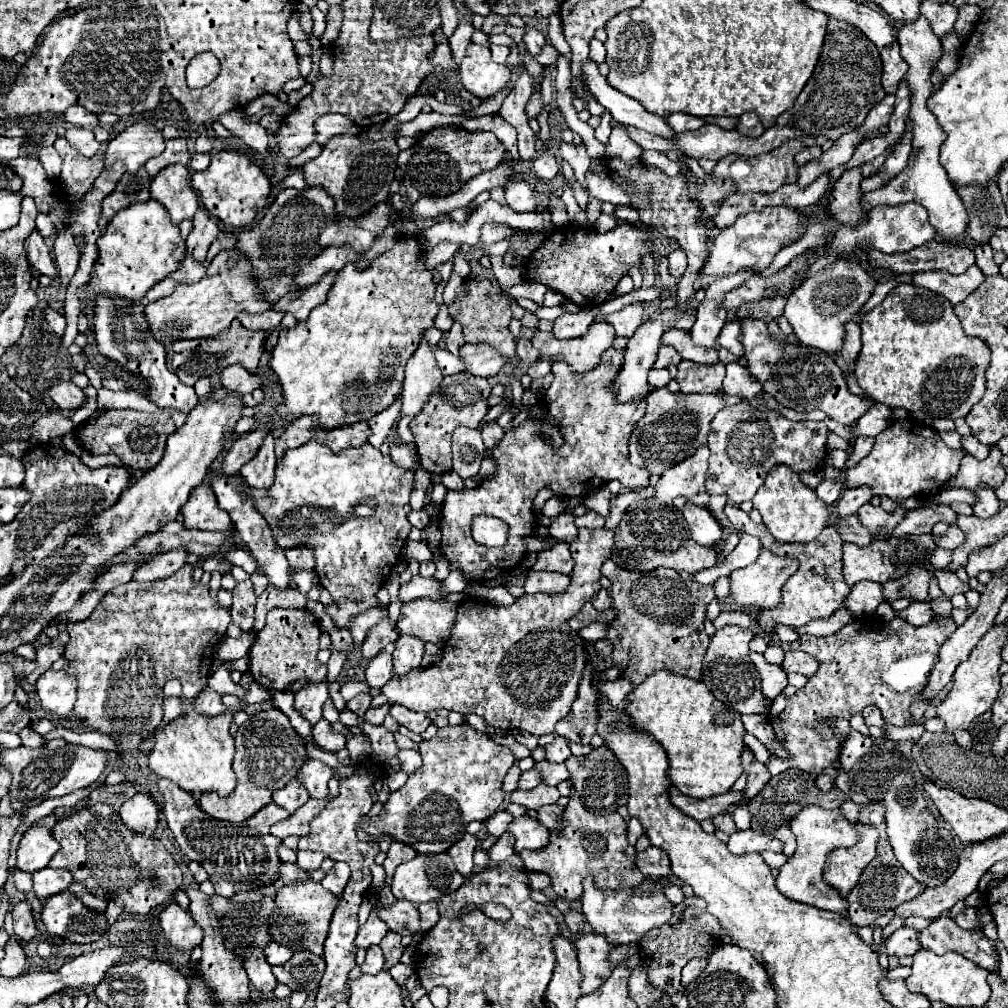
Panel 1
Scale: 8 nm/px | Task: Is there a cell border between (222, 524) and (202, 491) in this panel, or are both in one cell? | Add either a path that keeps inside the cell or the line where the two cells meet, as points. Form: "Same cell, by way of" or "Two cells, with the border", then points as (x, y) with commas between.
Same cell, by way of (215, 517)

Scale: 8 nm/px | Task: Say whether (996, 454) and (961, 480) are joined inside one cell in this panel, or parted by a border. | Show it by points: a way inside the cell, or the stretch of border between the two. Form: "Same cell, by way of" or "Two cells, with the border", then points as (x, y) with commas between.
Same cell, by way of (995, 455)

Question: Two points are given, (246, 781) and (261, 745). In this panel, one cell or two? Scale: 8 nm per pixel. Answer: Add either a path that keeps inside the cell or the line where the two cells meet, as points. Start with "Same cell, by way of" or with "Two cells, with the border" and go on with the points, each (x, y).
Same cell, by way of (250, 761)

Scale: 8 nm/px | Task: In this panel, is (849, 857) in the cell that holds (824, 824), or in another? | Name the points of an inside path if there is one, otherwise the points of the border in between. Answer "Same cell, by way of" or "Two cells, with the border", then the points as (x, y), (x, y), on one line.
Two cells, with the border (826, 859), (826, 855), (829, 855), (829, 852), (835, 850), (835, 848), (848, 847), (849, 844), (855, 845), (858, 842), (858, 836)

